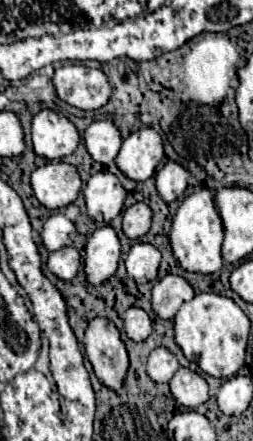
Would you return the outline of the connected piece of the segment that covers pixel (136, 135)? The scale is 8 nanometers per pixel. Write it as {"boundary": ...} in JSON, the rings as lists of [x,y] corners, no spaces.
{"boundary":[[[139,128],[131,132],[115,158],[117,168],[131,180],[147,180],[155,174],[163,158],[163,140],[153,128]]]}

